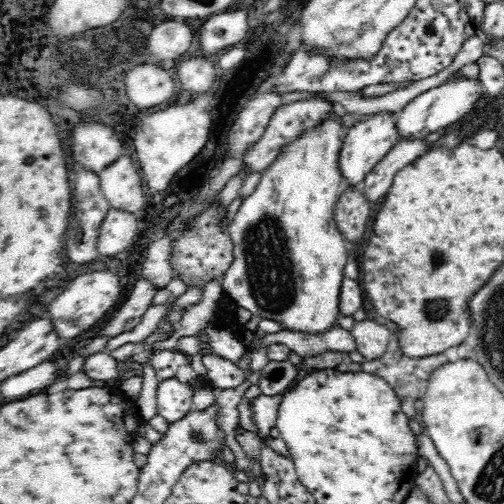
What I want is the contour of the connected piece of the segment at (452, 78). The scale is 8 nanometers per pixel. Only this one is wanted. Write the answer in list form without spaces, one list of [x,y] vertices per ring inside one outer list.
[[[458,71],[454,72],[441,84],[412,98],[404,110],[398,114],[397,128],[401,140],[402,138],[409,138],[409,140],[410,138],[424,138],[431,132],[445,129],[458,122],[475,108],[476,102],[484,95],[486,95],[485,88],[479,78],[470,78]]]

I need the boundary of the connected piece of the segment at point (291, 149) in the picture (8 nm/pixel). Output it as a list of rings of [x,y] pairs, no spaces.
[[[340,105],[335,106],[334,110],[330,110],[330,114],[326,118],[312,126],[306,128],[304,132],[298,133],[296,140],[292,140],[290,144],[282,146],[282,151],[275,158],[272,165],[265,168],[258,186],[250,196],[242,199],[238,211],[229,222],[228,232],[233,244],[232,264],[230,268],[222,276],[223,292],[230,295],[242,308],[250,311],[252,315],[258,315],[268,320],[277,320],[282,324],[284,329],[300,331],[300,332],[324,332],[332,326],[337,326],[339,316],[338,295],[341,289],[341,282],[344,280],[344,267],[346,266],[348,250],[346,250],[346,237],[338,229],[334,210],[339,199],[338,188],[344,180],[342,170],[340,169],[341,151],[343,148],[343,138],[346,134],[344,125],[345,114],[348,114]]]

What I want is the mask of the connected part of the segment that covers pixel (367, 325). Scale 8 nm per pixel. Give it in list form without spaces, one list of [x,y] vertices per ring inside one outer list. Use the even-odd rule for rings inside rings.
[[[370,319],[355,322],[351,330],[356,349],[366,361],[380,360],[384,356],[392,332],[390,325],[378,325]]]

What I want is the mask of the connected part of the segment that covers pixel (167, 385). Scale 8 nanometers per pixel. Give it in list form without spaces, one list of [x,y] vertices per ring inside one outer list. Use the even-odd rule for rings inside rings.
[[[177,377],[157,384],[157,410],[169,423],[186,417],[193,408],[194,386]]]

